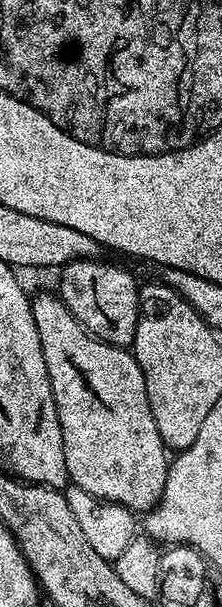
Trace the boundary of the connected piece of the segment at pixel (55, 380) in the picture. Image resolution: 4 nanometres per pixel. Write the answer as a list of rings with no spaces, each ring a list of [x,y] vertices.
[[[35,293],[30,307],[36,320],[36,332],[40,332],[40,348],[44,348],[44,364],[48,368],[56,412],[60,416],[64,464],[69,481],[92,496],[118,502],[133,512],[153,510],[164,492],[168,448],[162,443],[156,420],[152,420],[148,388],[144,384],[144,372],[140,364],[129,349],[101,342],[89,334],[57,293]]]

